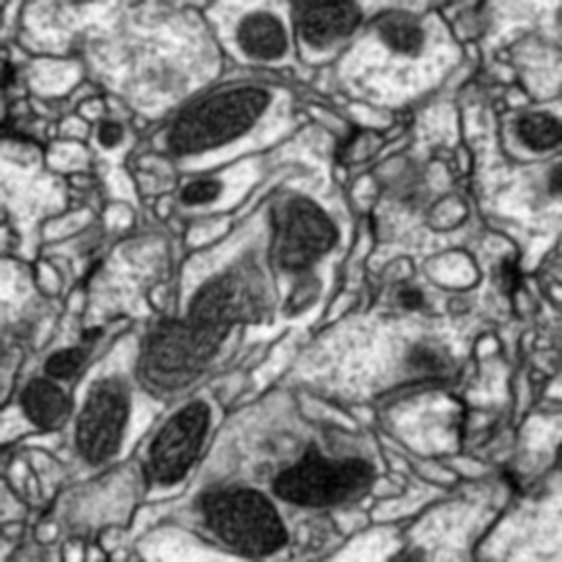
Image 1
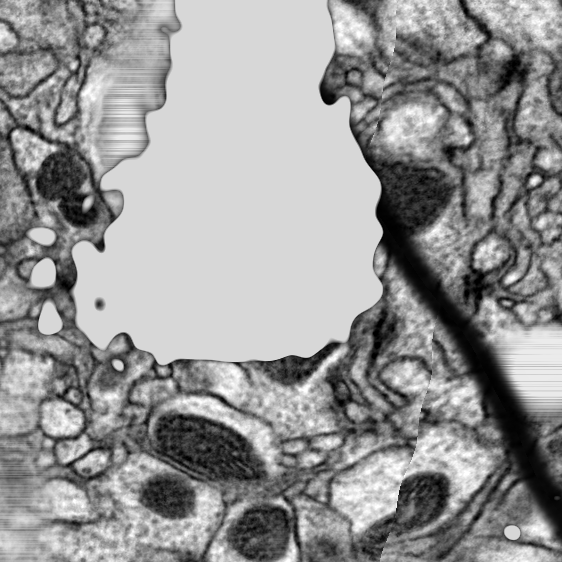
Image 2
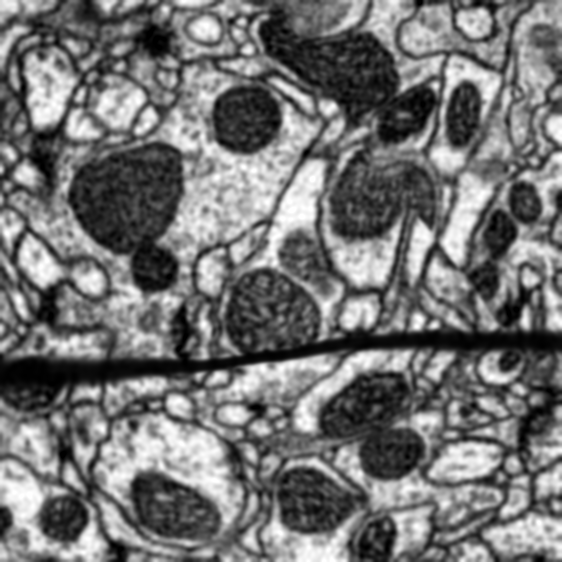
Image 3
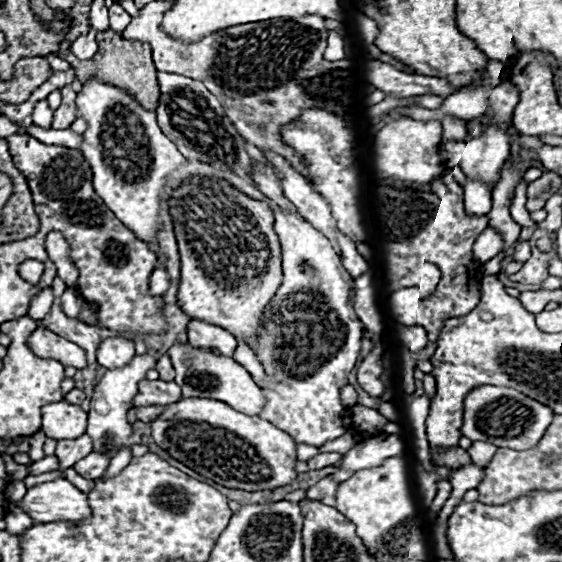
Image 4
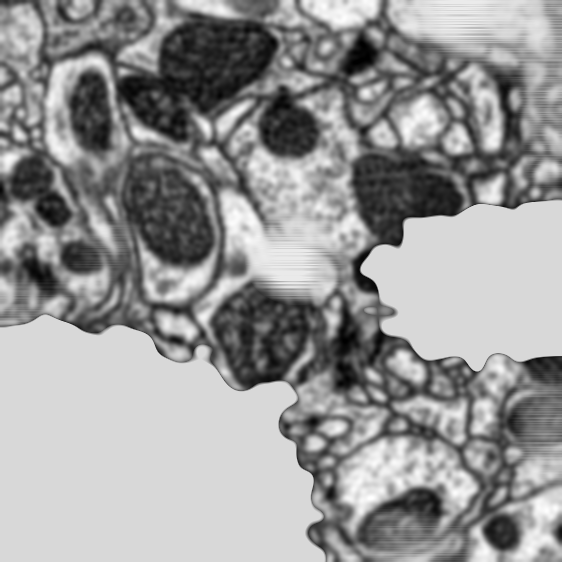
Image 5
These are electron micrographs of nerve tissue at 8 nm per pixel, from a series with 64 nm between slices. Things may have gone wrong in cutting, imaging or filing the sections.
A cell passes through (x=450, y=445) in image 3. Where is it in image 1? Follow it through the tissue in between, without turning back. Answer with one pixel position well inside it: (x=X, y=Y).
(x=46, y=77)

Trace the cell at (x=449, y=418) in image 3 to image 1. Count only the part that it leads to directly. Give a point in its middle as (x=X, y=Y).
(x=93, y=107)

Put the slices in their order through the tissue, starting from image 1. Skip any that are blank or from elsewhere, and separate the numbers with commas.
1, 4, 2, 5, 3

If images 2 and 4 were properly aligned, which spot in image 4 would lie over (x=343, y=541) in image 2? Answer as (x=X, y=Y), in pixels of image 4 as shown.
(x=348, y=544)

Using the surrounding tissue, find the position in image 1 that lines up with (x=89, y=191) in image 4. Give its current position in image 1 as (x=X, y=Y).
(x=68, y=386)

